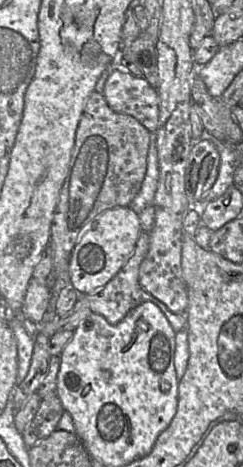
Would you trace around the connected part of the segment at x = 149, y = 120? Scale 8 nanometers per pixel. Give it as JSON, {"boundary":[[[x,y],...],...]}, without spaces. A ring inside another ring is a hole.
{"boundary":[[[114,71],[105,83],[103,95],[112,110],[133,117],[149,132],[156,132],[159,95],[144,77]]]}

